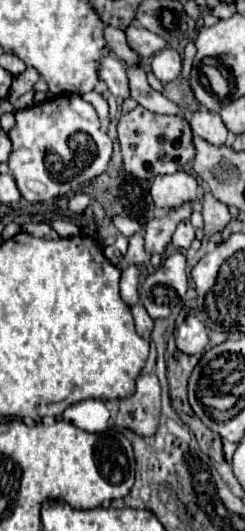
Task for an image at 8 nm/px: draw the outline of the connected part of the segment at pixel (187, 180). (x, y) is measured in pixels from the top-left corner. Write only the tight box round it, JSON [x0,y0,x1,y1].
[151,170,197,208]

